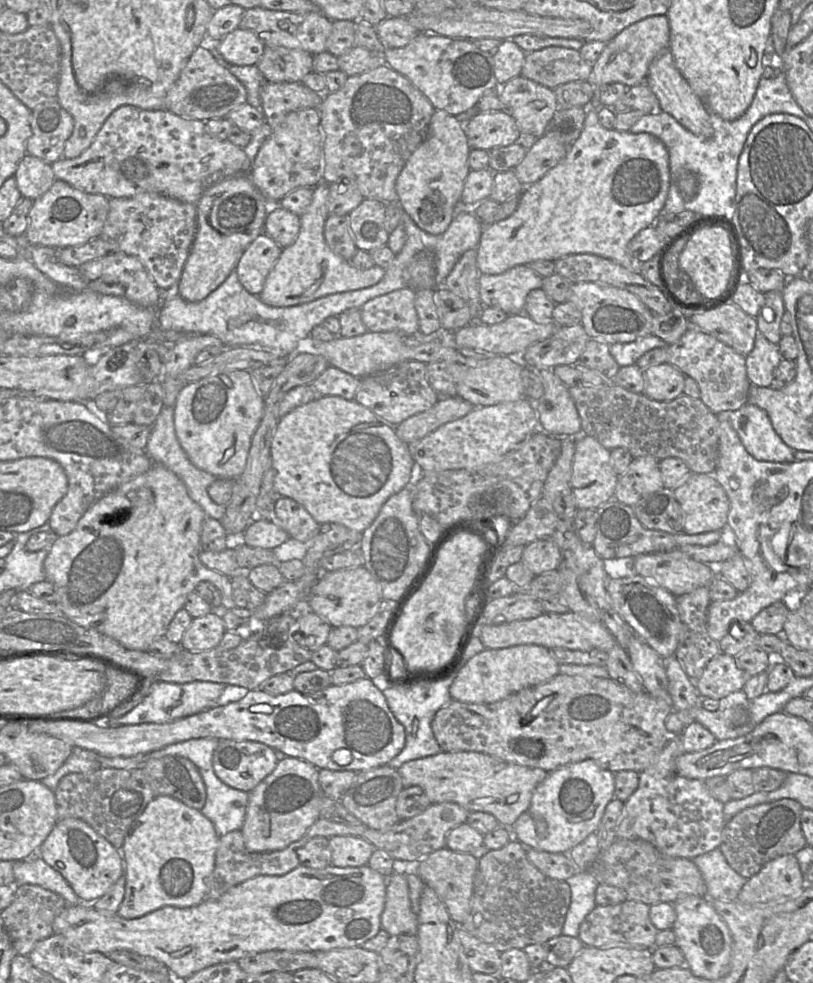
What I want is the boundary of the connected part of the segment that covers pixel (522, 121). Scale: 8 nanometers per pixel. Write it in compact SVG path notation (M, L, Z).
M519 75L497 87L496 92L521 134L544 135L558 108L554 89Z

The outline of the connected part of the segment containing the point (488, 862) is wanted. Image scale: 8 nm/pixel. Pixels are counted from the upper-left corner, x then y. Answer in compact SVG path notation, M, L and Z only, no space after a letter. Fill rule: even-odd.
M512 839L504 847L490 850L478 860L470 913L459 925L501 953L512 948L524 949L532 944L543 945L548 940L560 936L570 904L571 889L567 882L544 875L529 861L527 848L516 839Z

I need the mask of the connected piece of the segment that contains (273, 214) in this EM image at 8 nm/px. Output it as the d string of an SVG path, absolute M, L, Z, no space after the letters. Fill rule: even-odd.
M272 205L264 222L264 233L271 237L282 248L291 245L300 231L300 216Z

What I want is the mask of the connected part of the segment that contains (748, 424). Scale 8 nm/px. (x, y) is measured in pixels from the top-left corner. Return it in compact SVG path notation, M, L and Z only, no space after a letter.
M746 403L736 411L726 411L725 418L738 433L748 453L769 462L793 462L794 451L774 430L767 412Z

